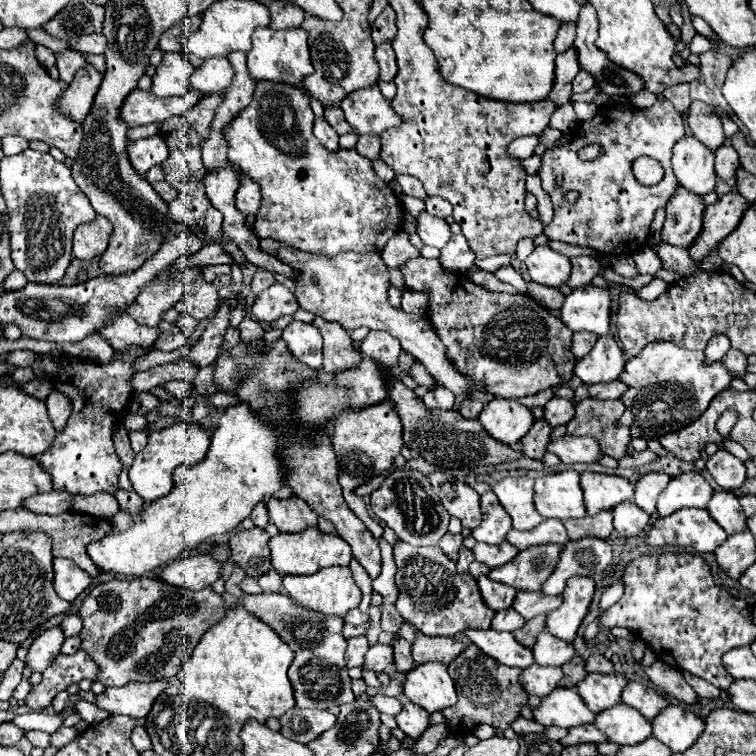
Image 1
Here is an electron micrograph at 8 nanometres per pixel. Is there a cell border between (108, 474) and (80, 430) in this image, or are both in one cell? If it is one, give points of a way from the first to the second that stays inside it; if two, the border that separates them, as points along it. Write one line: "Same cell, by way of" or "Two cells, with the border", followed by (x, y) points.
Same cell, by way of (86, 455)

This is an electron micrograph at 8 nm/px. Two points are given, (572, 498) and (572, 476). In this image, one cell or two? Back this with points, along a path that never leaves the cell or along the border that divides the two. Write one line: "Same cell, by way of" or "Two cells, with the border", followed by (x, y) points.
Same cell, by way of (574, 487)

